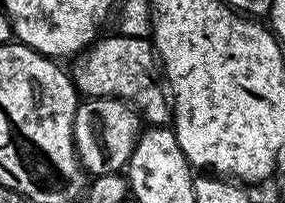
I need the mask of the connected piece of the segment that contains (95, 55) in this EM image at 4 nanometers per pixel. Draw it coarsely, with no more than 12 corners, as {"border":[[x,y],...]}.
{"border":[[101,36],[71,62],[77,94],[116,97],[167,126],[148,37]]}

